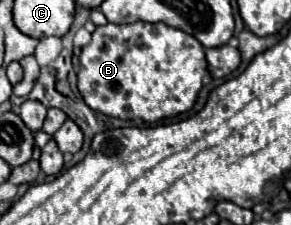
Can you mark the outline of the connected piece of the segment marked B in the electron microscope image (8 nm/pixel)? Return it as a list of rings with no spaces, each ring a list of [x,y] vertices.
[[[108,23],[96,27],[92,41],[82,47],[78,91],[86,105],[98,113],[122,121],[142,119],[154,123],[192,109],[206,75],[204,47],[194,35],[166,23]]]

